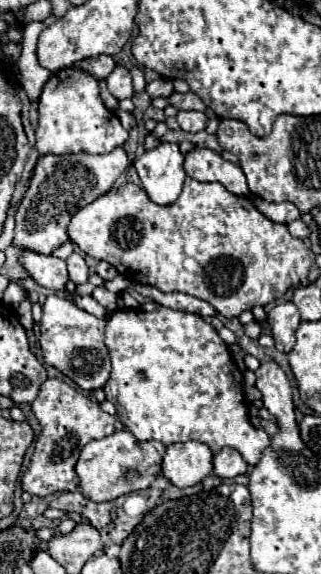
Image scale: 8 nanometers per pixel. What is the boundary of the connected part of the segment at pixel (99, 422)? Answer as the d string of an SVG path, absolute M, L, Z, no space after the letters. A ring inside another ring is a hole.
M60 378L46 380L40 386L38 398L32 402L32 412L38 418L42 432L36 440L30 466L22 476L24 492L32 496L50 496L54 492L74 492L80 482L74 470L80 450L86 446L86 442L94 438L110 436L114 432L116 416L104 414L98 408L98 402L90 400L76 388L62 382Z

